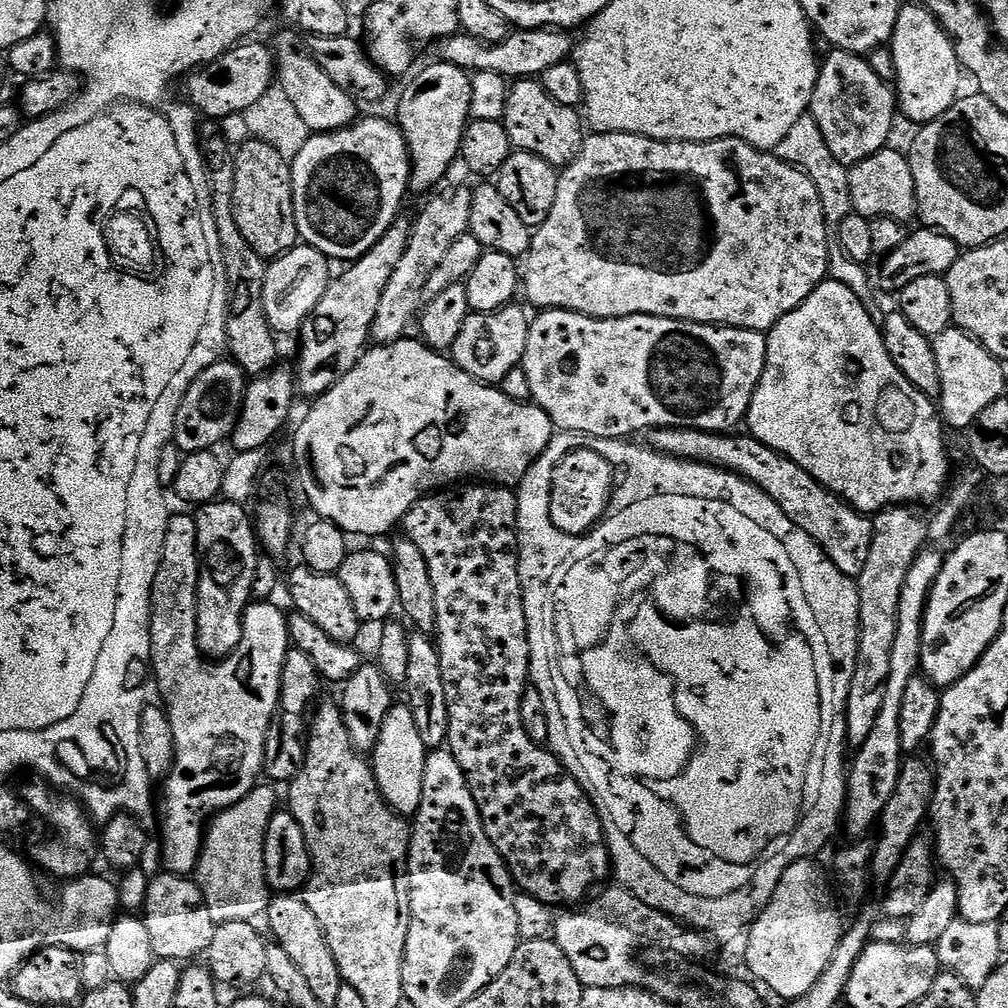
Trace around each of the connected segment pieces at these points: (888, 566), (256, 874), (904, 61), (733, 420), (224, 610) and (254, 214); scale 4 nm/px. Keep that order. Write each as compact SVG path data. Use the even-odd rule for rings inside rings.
M893 506L875 513L872 526L870 558L862 566L856 580L860 592L860 641L854 666L854 678L850 678L850 690L844 712L847 716L847 743L853 749L863 746L874 722L878 722L878 710L886 698L886 682L890 682L890 654L894 654L894 638L898 635L898 604L902 598L902 586L912 563L925 551L930 540L930 524L919 516L912 506Z
M258 786L242 802L227 808L211 821L194 873L204 891L210 918L217 926L230 922L256 922L267 913L270 889L264 869L264 839L268 823L278 811L276 792Z
M919 2L905 3L898 14L890 49L896 67L894 91L899 115L923 126L937 120L956 104L962 92L962 69L952 40L942 30L934 14L930 14L930 10L923 8Z
M549 308L541 311L540 316L528 326L526 350L522 367L526 370L526 378L530 381L530 394L560 432L581 432L584 436L597 436L607 440L623 440L632 438L635 432L647 434L653 428L693 428L703 432L731 433L745 423L748 407L754 398L754 390L760 384L764 367L768 361L768 338L765 333L755 332L749 328L729 328L714 324L695 324L689 320L675 320L665 316L623 316L622 318L606 318L599 320L593 316L583 316L577 312L567 312L561 308Z
M217 498L210 504L199 505L194 512L200 551L196 637L201 652L213 662L227 660L242 642L244 611L253 599L258 537L256 525L248 510L243 504Z
M253 138L239 145L234 155L234 222L238 222L242 238L246 238L265 261L271 262L297 247L300 240L294 214L292 169L274 146Z

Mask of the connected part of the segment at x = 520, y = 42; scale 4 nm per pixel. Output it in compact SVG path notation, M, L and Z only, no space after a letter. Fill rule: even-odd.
M516 30L501 44L481 44L472 36L449 36L439 45L439 59L473 73L493 72L505 78L540 78L550 66L565 63L573 55L574 40L564 30Z

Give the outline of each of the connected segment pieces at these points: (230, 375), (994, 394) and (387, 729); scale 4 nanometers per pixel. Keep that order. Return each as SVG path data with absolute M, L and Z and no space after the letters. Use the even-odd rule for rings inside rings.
M221 358L210 365L186 390L176 415L174 443L181 452L207 452L219 449L219 444L229 439L236 420L240 417L240 407L244 405L244 395L248 393L250 380L231 359Z
M958 327L942 330L933 340L934 354L938 358L940 374L940 394L938 408L942 420L949 429L971 429L976 419L990 406L990 402L1001 399L1004 392L1005 365L997 360L990 350L986 350L973 336Z
M393 706L386 714L382 734L370 753L370 763L384 800L392 811L405 818L411 817L420 808L428 753L429 749L422 742L422 734L418 734L418 722L414 722L411 707Z

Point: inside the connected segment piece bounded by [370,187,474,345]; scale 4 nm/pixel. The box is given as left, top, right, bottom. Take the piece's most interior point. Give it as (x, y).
(446, 217)

